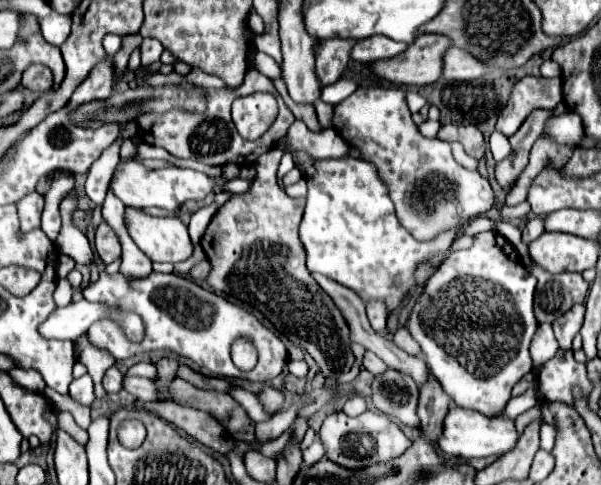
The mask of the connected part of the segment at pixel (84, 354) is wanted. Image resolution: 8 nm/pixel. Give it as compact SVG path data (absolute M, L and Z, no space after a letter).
M87 332L83 336L79 336L79 340L75 340L75 354L77 354L77 360L87 366L89 376L95 382L97 400L101 400L105 396L101 378L103 378L105 370L115 364L115 360L111 360L111 356L107 356L107 352L99 352L97 348L91 348L91 342L87 340Z

